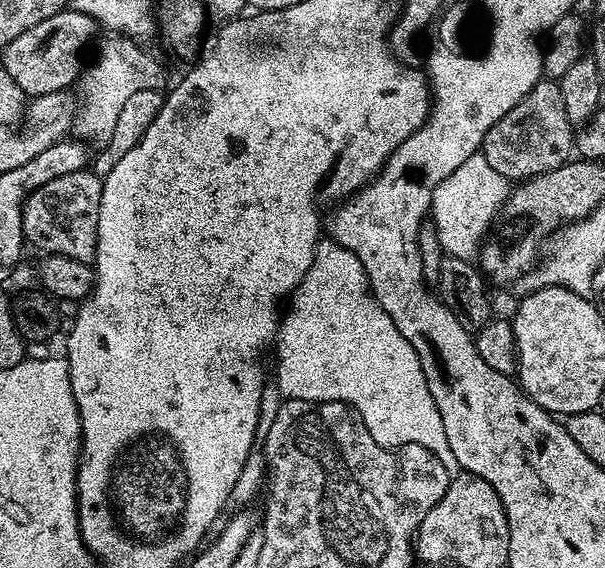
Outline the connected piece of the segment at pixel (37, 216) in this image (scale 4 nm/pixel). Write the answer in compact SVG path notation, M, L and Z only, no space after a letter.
M91 170L64 174L44 182L35 192L30 193L22 205L22 234L27 245L43 248L51 256L67 256L90 264L98 249L98 223L102 182Z

